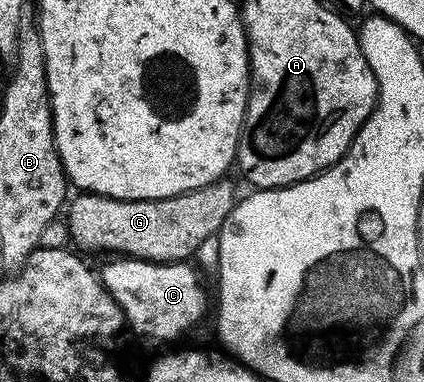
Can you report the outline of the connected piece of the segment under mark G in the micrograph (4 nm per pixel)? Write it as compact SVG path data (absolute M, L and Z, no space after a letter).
M227 181L210 182L196 190L157 200L121 200L100 194L79 192L70 199L65 210L67 230L71 233L72 240L76 242L74 245L80 251L104 250L107 256L140 258L146 262L186 262L198 255L201 244L205 244L205 240L218 235L229 212L235 207L237 201L235 186Z

